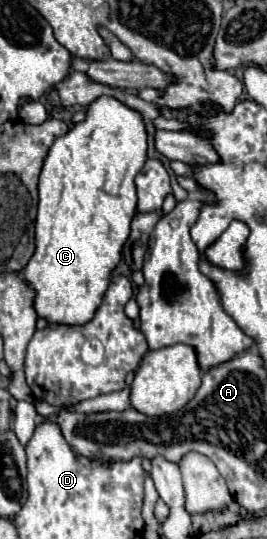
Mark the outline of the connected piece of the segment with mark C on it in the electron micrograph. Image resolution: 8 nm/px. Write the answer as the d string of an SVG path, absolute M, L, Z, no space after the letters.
M114 96L96 98L86 112L86 120L58 138L40 172L40 202L36 218L36 252L22 270L22 280L34 290L34 310L50 324L86 324L110 284L110 274L122 258L122 246L130 236L130 222L136 214L134 178L146 162L148 132L142 114Z

